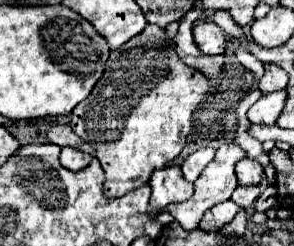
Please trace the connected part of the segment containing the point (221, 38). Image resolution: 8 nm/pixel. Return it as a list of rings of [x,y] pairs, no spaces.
[[[201,20],[193,28],[195,44],[203,54],[223,54],[225,52],[225,32],[211,20]]]

